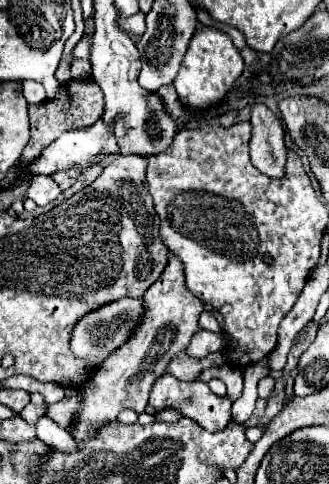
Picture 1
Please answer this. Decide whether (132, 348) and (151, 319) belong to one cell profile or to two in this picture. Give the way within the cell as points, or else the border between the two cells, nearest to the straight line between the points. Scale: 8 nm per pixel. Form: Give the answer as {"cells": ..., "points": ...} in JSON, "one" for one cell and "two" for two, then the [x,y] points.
{"cells":"one","points":[[149,338]]}

